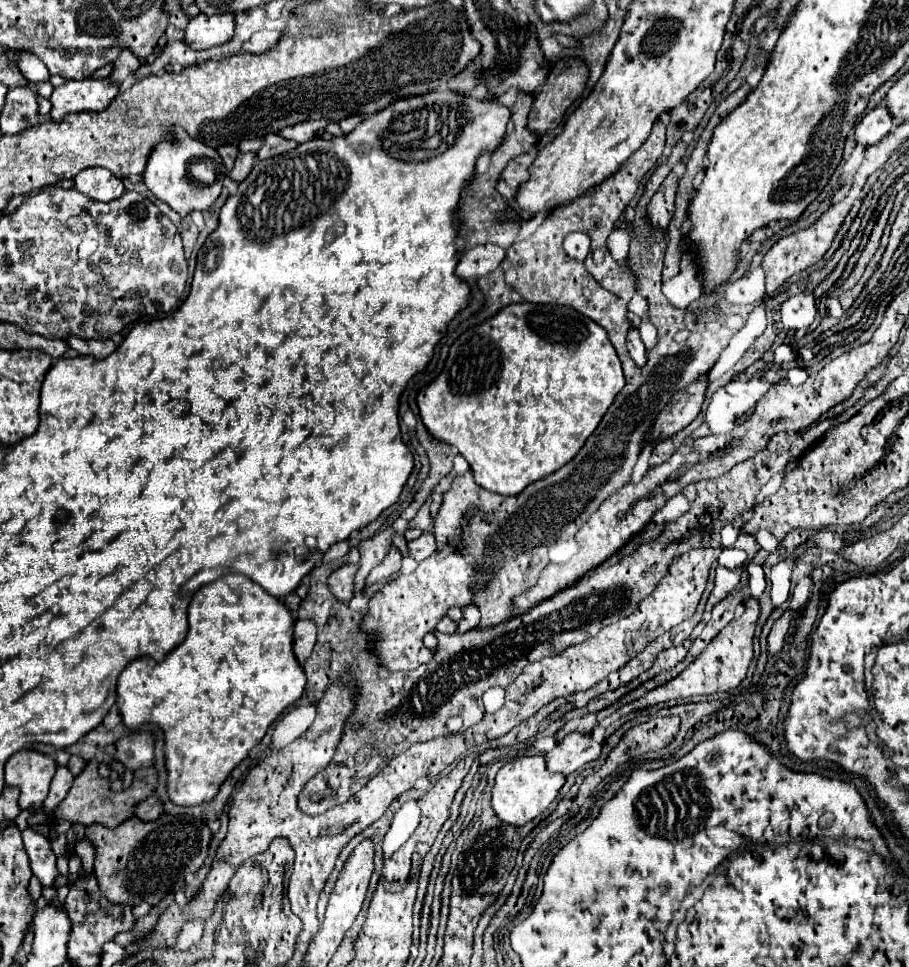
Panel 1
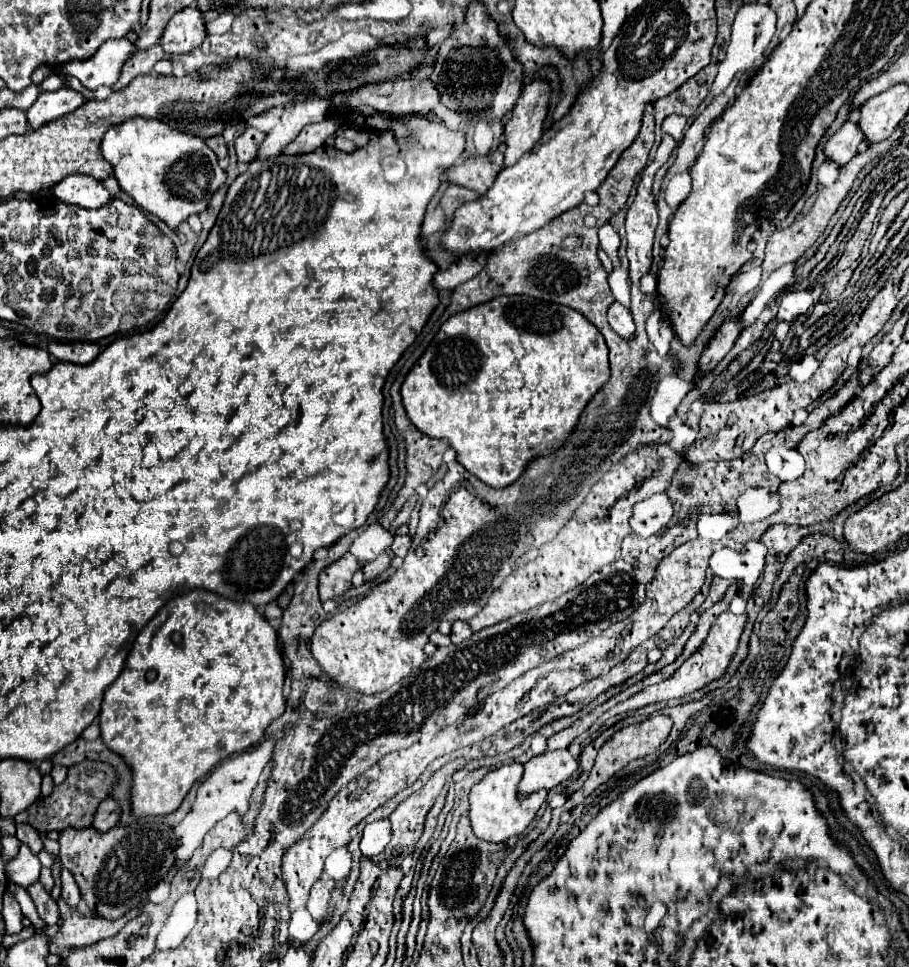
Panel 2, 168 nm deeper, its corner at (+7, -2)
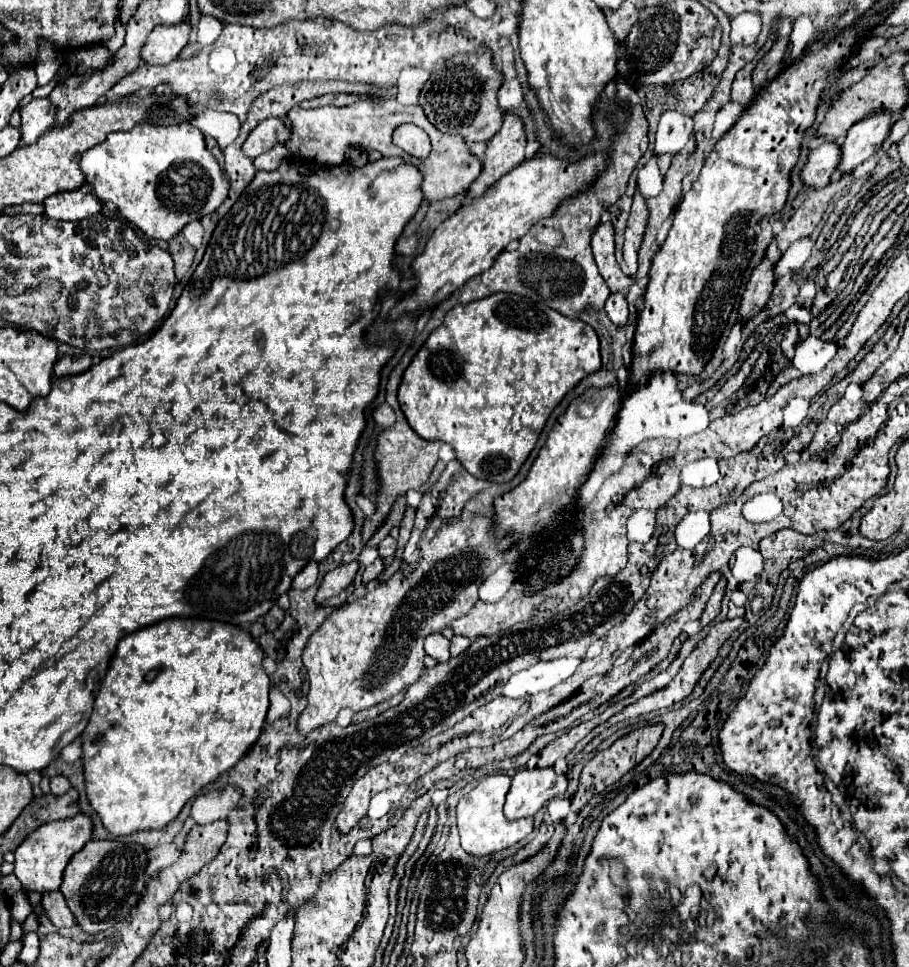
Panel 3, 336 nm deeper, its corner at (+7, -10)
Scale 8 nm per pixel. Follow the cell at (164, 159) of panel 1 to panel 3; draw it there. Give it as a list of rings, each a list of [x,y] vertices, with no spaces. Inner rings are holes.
[[[138,124],[128,132],[112,132],[102,144],[86,150],[80,160],[86,182],[94,188],[102,202],[112,202],[130,224],[140,228],[148,238],[172,240],[188,222],[212,214],[228,196],[230,180],[224,176],[216,158],[208,152],[204,136],[190,124],[176,126],[150,126]]]

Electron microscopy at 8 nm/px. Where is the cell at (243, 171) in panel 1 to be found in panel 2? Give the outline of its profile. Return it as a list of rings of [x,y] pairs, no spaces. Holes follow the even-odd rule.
[[[248,126],[248,128],[236,138],[236,144],[234,144],[238,162],[252,162],[252,160],[256,158],[256,152],[258,152],[260,144],[264,142],[264,138],[266,138],[266,132]]]

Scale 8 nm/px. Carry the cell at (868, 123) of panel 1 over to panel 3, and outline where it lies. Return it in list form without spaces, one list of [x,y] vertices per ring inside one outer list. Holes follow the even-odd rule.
[[[828,140],[814,148],[808,156],[808,162],[802,170],[802,180],[808,186],[822,188],[832,180],[832,174],[838,170],[840,164],[840,144],[834,140]]]

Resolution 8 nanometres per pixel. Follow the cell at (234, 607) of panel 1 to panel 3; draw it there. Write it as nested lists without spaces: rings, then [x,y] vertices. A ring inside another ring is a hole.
[[[166,618],[162,622],[156,622],[152,626],[146,626],[142,630],[136,630],[134,634],[122,638],[118,644],[118,650],[110,662],[110,670],[106,678],[102,680],[100,694],[96,696],[94,702],[94,712],[90,716],[90,722],[86,730],[82,732],[80,740],[84,746],[84,774],[86,774],[86,794],[92,804],[92,808],[98,812],[102,818],[102,824],[112,832],[114,836],[126,836],[138,830],[160,830],[168,822],[172,822],[182,806],[196,796],[208,782],[216,780],[222,772],[232,768],[244,754],[246,750],[258,740],[266,712],[270,706],[268,694],[270,694],[270,678],[262,666],[264,652],[262,648],[254,642],[254,638],[240,630],[238,626],[232,626],[228,622],[218,622],[218,620],[202,620],[202,618]]]

